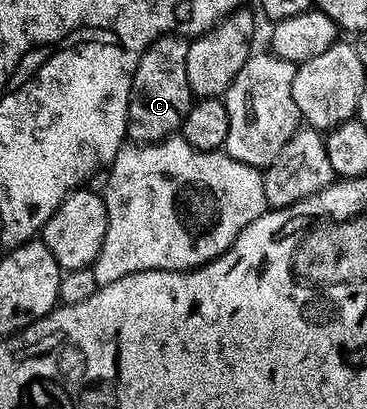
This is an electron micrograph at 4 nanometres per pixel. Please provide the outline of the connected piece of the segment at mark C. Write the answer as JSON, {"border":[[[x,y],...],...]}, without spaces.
{"border":[[[180,35],[158,37],[139,59],[129,92],[127,137],[133,143],[164,141],[180,130],[187,111],[195,100],[187,83],[189,41]]]}

